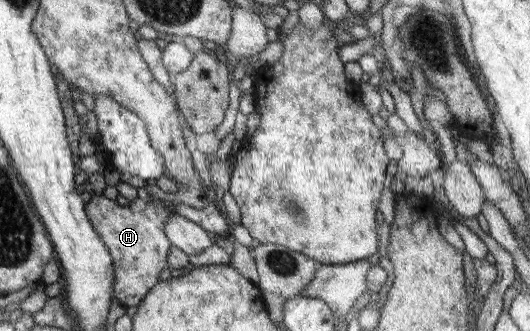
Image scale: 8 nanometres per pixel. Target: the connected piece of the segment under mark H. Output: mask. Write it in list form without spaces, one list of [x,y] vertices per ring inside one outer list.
[[[92,194],[85,205],[84,213],[111,259],[113,297],[125,308],[140,305],[144,295],[158,283],[158,273],[167,267],[171,243],[164,233],[164,224],[175,213],[173,206],[149,196],[148,202],[136,197],[125,207],[102,194]]]

